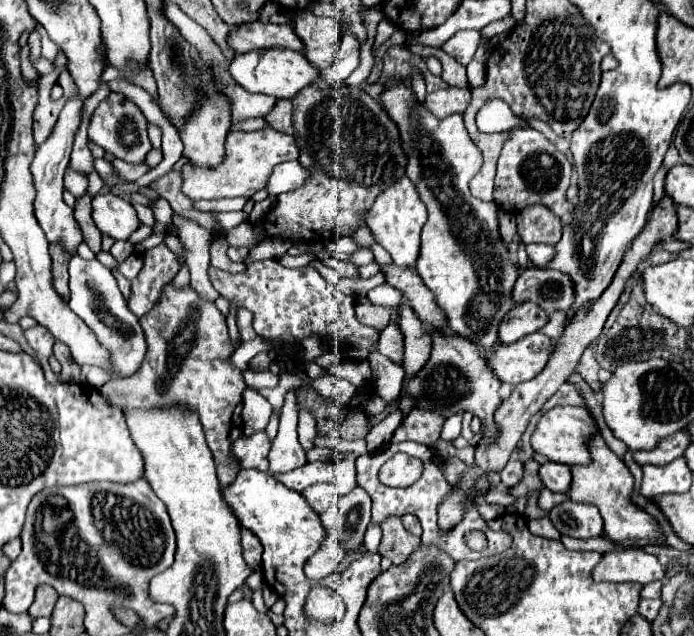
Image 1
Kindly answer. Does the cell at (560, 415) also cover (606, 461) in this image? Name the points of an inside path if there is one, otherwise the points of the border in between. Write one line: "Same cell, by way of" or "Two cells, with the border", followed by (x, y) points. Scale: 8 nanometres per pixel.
Two cells, with the border (570, 467), (572, 465), (588, 464), (590, 455), (588, 455), (586, 439), (598, 433)

